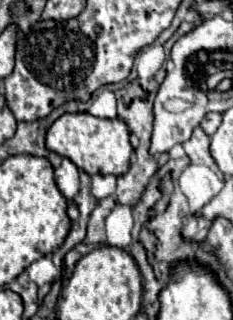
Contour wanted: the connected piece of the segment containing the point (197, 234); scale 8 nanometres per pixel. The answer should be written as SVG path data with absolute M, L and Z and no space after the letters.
M190 215L190 217L186 217L186 227L182 229L182 235L186 235L186 239L190 239L190 241L204 241L210 225L212 225L210 219Z

